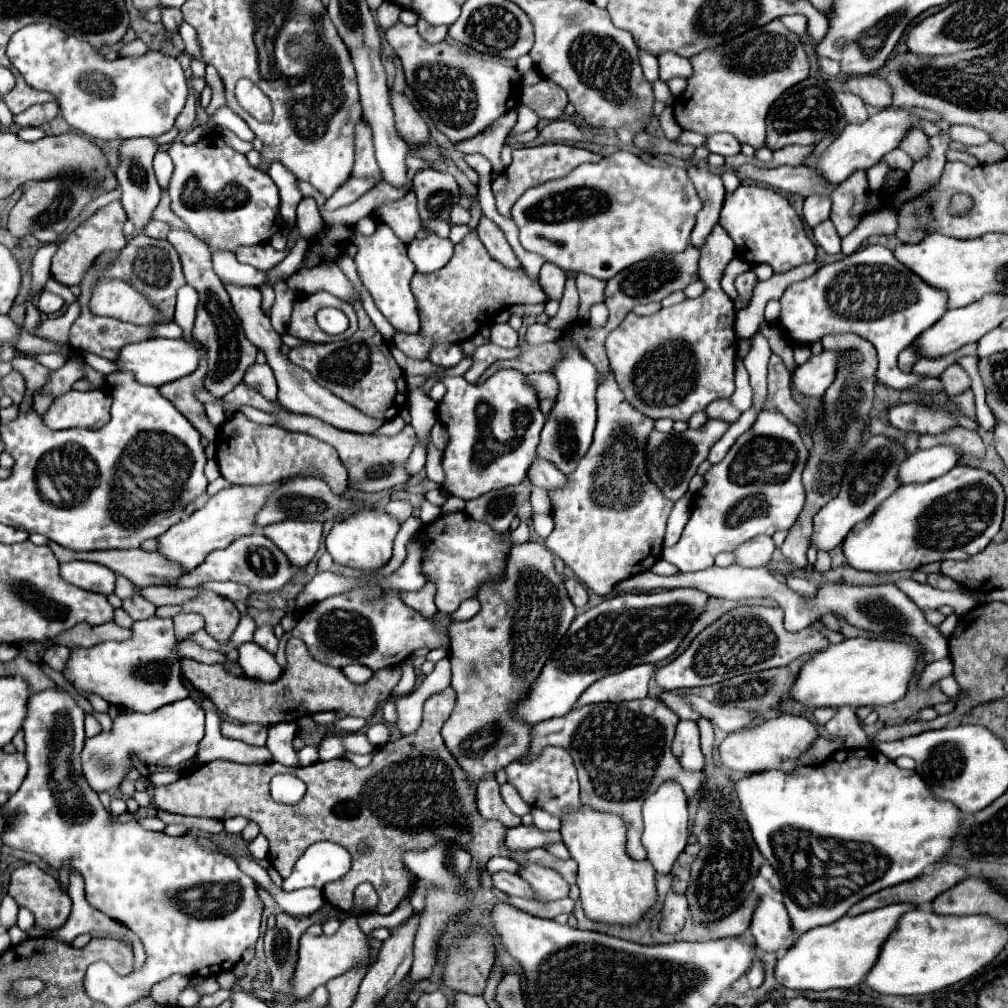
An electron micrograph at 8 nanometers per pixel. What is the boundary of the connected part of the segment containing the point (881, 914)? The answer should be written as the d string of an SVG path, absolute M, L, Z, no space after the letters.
M893 903L875 911L867 911L857 917L841 917L839 921L811 929L799 937L799 941L777 961L775 977L781 985L799 991L825 991L825 989L849 989L863 981L879 957L883 941L897 929L897 921L907 909L915 905Z

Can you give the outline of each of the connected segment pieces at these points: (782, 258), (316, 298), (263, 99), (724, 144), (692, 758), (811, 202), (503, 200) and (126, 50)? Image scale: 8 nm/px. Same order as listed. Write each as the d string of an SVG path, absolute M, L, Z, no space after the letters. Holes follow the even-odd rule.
M741 183L733 193L725 193L719 223L733 239L737 257L749 265L767 263L775 273L785 273L815 259L815 245L805 235L801 217L783 195L771 191L769 187Z
M319 291L315 295L299 297L295 301L291 323L289 323L289 329L287 329L289 335L293 335L297 339L305 339L305 341L315 341L315 343L331 343L331 341L349 339L355 331L357 331L357 315L355 315L353 307L349 303L343 303L339 297L335 297L335 295L327 293L327 291ZM323 307L341 309L349 317L349 329L345 333L341 333L341 335L327 335L325 331L321 331L317 321L315 321L315 313L319 309L323 309Z
M239 79L235 95L237 95L239 105L247 113L251 113L255 119L259 119L261 122L271 121L273 116L272 104L265 93L255 89L255 83L251 83L247 79Z
M715 133L707 139L707 149L711 153L719 153L723 157L729 157L729 155L741 153L741 143L735 137L731 137L729 133Z
M679 721L673 741L673 755L687 771L703 769L703 753L699 749L699 727L695 721Z
M807 197L805 199L803 217L811 227L829 219L829 213L831 213L831 199L829 197Z
M539 145L539 147L521 147L521 149L513 149L513 161L511 165L491 183L495 201L497 201L497 211L505 217L509 217L509 211L513 207L513 203L531 187L537 187L541 183L547 183L551 179L559 179L569 175L575 167L579 167L581 163L597 163L601 159L601 155L591 153L587 149L579 149L579 147L571 147L571 145Z
M139 39L127 43L127 45L123 45L123 47L119 49L121 55L133 55L133 57L137 57L137 55L141 55L141 53L145 53L145 51L149 51L149 47L147 47L143 41L139 41Z

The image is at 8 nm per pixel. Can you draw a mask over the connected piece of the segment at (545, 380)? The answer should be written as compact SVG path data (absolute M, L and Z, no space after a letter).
M533 373L529 375L529 383L537 389L539 395L539 407L543 411L543 415L547 415L551 411L551 405L555 405L555 397L559 393L559 383L555 379L553 373Z

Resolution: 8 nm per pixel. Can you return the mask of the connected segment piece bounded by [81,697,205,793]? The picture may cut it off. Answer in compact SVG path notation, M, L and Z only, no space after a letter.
M191 697L165 705L153 713L133 713L123 711L113 721L113 729L109 733L99 733L97 737L85 739L85 747L81 753L83 773L89 785L101 791L115 791L119 783L125 779L127 771L133 767L129 755L137 753L143 763L157 767L181 767L197 755L199 741L205 735L205 713Z

